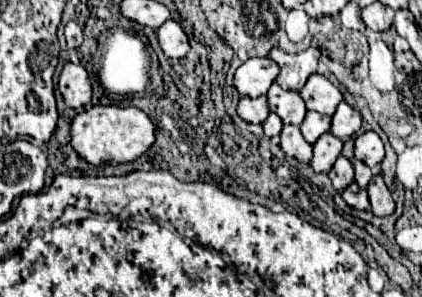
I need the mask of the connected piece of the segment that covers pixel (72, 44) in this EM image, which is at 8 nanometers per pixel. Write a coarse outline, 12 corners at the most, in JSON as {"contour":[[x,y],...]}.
{"contour":[[76,22],[66,24],[68,48],[80,48],[82,28]]}

